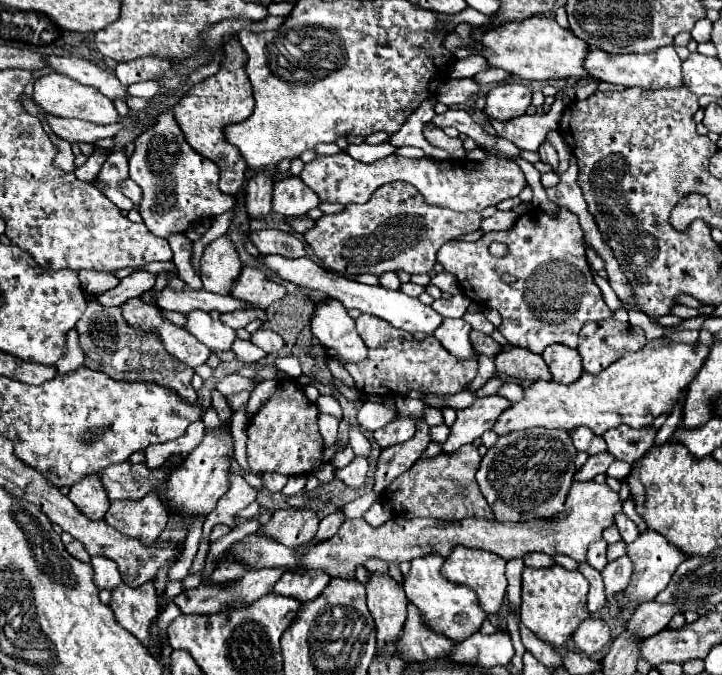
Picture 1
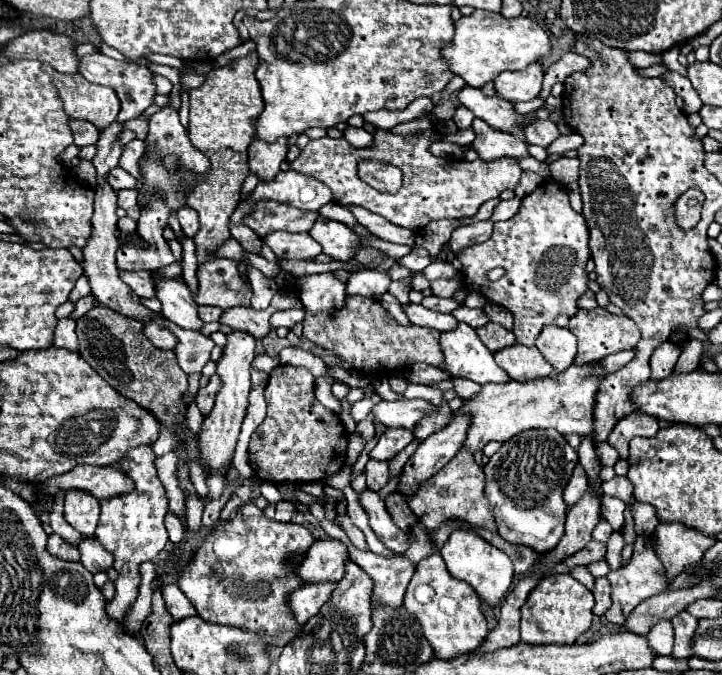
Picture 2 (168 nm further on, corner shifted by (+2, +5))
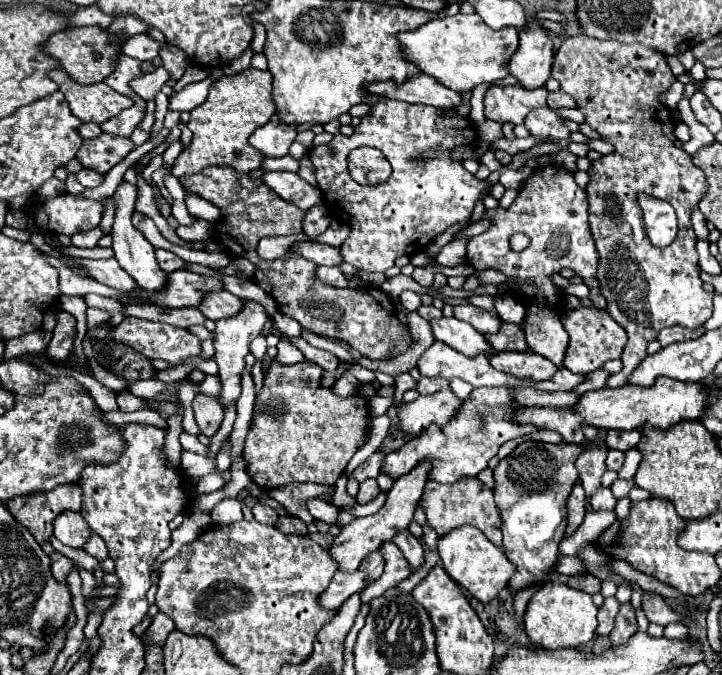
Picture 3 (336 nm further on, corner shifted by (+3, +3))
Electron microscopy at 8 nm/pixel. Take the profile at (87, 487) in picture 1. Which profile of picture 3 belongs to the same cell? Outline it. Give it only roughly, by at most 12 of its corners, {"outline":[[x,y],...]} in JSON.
{"outline":[[66,510],[54,522],[54,536],[82,548],[92,530],[80,512]]}

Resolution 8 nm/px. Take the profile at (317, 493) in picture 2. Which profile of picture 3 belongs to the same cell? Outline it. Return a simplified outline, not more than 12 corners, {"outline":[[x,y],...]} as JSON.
{"outline":[[310,498],[316,520],[338,524],[340,510],[324,498]]}

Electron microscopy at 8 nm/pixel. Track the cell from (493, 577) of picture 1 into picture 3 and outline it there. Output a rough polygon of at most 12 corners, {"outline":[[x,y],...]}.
{"outline":[[474,526],[438,540],[444,570],[480,602],[516,570]]}

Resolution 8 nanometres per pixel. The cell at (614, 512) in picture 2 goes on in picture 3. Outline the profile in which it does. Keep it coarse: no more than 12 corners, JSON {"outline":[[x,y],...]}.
{"outline":[[600,488],[592,498],[592,510],[614,510],[610,488]]}

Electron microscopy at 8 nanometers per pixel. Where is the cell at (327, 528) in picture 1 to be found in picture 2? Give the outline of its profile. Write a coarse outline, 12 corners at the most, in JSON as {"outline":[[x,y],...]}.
{"outline":[[175,584],[161,590],[173,622],[195,616],[187,596]]}

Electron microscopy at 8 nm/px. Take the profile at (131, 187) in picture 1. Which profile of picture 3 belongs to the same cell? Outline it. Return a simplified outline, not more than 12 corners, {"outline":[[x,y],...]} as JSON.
{"outline":[[82,168],[76,176],[84,188],[96,188],[106,174]]}

